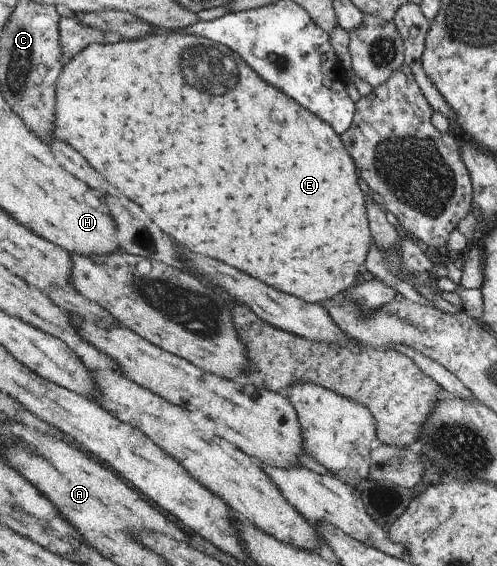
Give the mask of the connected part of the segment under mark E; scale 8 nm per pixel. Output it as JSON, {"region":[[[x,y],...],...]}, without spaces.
{"region":[[[184,31],[152,33],[134,40],[123,38],[117,43],[92,43],[66,63],[65,70],[59,77],[55,96],[57,137],[70,144],[70,147],[76,148],[124,196],[142,206],[142,210],[158,224],[158,228],[168,236],[172,236],[178,244],[184,244],[198,254],[222,260],[268,286],[304,299],[307,303],[322,304],[326,300],[344,294],[357,284],[356,278],[362,272],[372,238],[367,219],[367,197],[360,189],[352,155],[346,150],[340,135],[336,134],[330,124],[319,116],[314,116],[307,108],[302,108],[296,100],[290,100],[287,94],[266,82],[231,48]]]}

